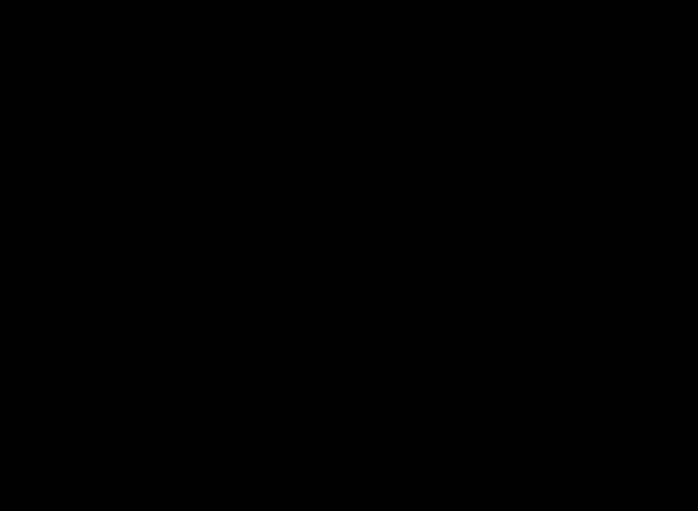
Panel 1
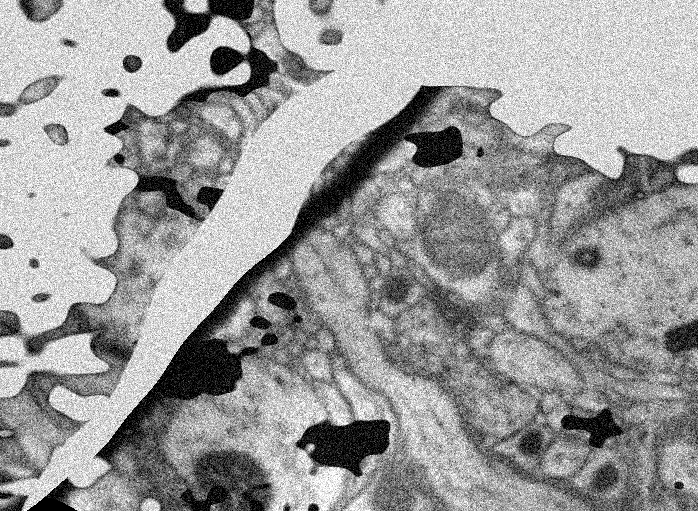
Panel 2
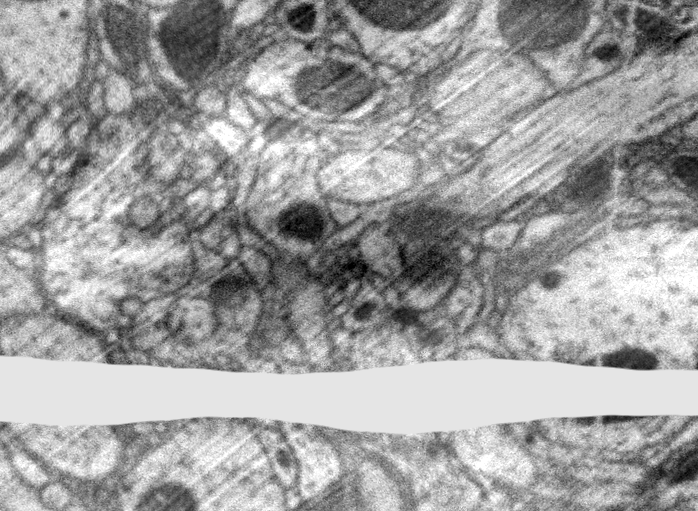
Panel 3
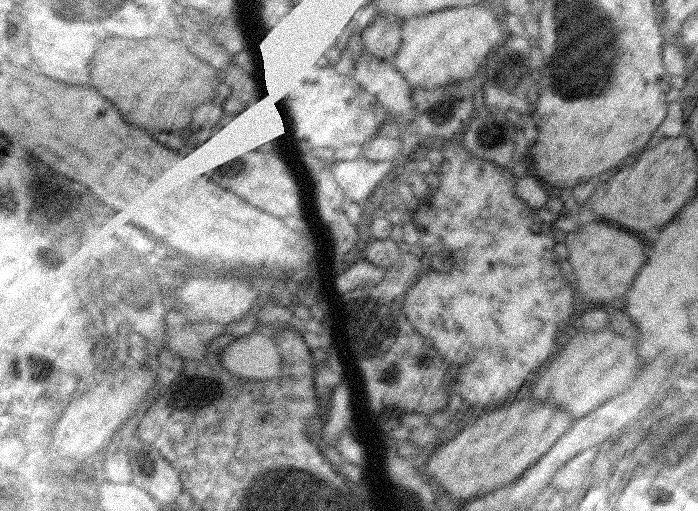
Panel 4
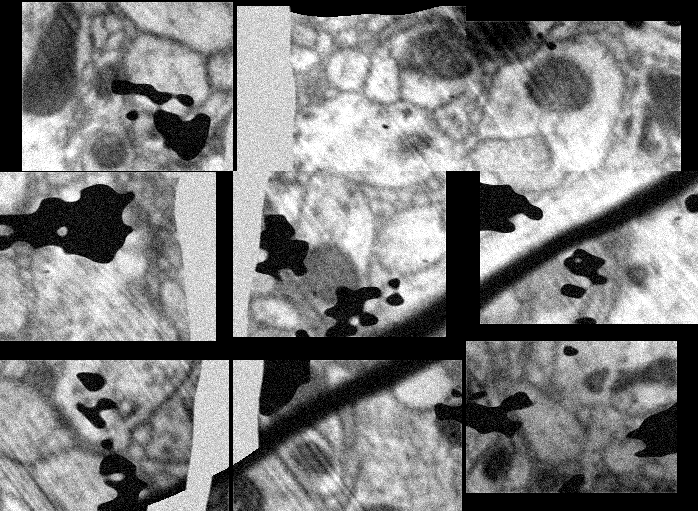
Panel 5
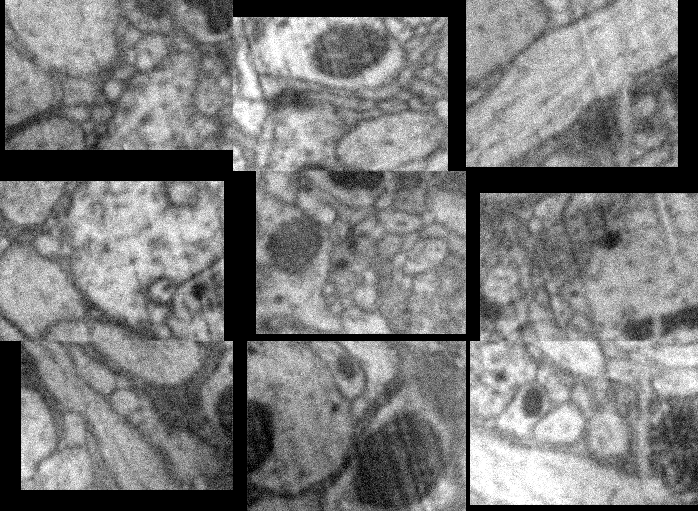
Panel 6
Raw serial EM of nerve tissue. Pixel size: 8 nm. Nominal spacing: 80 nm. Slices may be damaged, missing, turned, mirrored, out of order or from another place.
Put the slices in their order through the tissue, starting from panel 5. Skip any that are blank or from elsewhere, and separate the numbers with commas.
5, 4, 6, 3, 2

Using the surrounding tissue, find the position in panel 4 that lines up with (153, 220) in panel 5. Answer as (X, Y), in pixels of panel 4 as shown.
(406, 199)

